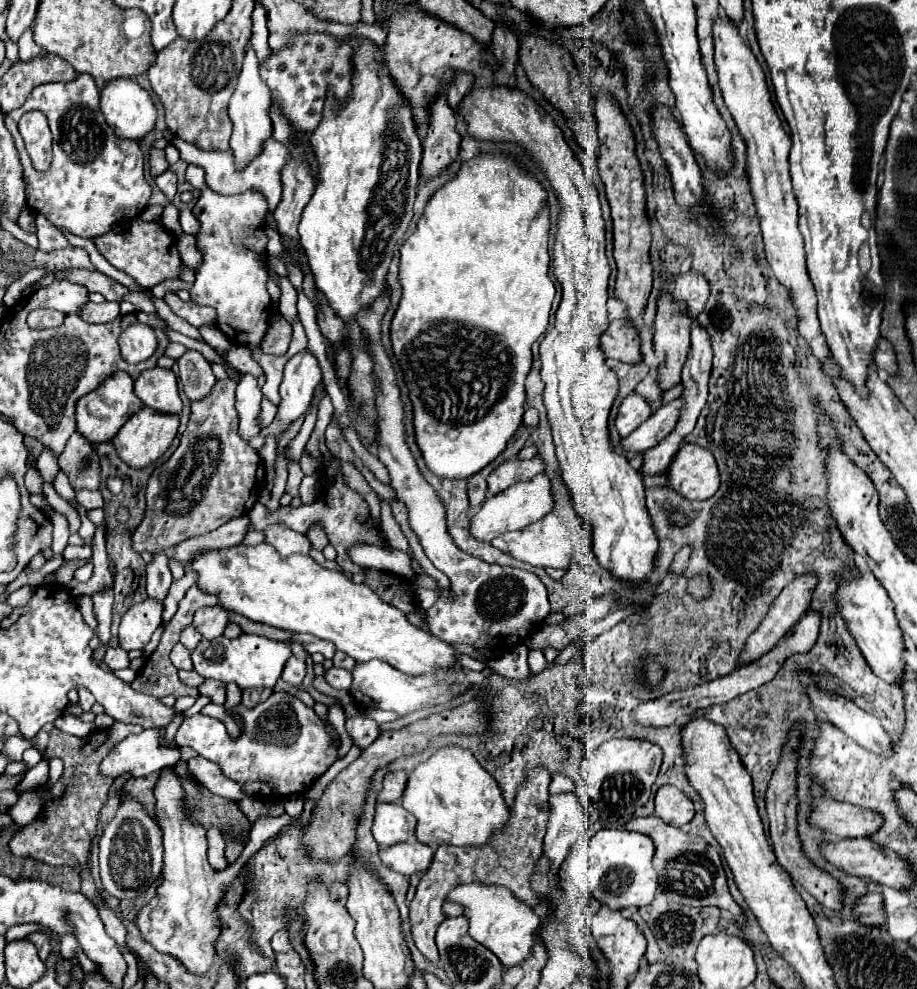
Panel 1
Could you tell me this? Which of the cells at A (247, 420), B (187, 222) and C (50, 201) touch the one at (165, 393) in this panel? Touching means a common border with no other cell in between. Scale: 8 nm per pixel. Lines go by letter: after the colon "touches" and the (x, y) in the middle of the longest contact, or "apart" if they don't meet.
A: apart
B: apart
C: apart

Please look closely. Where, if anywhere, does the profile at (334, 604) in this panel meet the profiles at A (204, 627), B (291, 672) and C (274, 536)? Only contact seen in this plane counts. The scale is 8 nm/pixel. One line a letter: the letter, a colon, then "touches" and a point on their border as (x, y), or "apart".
A: touches (222, 607)
B: apart
C: touches (280, 552)

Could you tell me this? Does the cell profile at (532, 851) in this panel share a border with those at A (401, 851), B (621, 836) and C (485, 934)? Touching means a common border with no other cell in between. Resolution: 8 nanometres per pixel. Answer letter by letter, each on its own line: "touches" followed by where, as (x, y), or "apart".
A: touches (430, 864)
B: apart
C: touches (491, 886)

